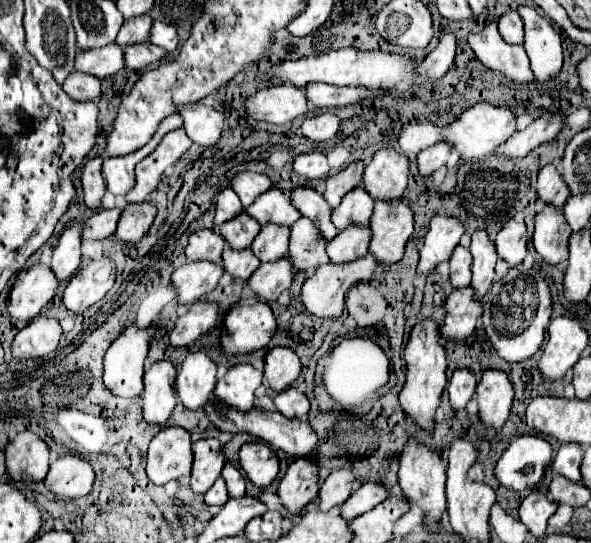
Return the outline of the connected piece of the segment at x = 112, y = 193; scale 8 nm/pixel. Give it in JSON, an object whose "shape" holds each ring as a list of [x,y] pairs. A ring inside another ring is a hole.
{"shape":[[[175,113],[167,115],[159,123],[155,135],[151,137],[151,141],[145,147],[141,147],[129,155],[121,155],[121,157],[113,157],[113,159],[103,161],[103,177],[105,177],[107,188],[101,201],[102,209],[117,207],[123,210],[127,206],[125,196],[127,191],[135,185],[135,173],[133,173],[135,165],[159,145],[159,141],[163,139],[165,133],[173,131],[175,127],[181,127],[181,123],[183,121],[179,119],[179,115],[175,115]]]}

